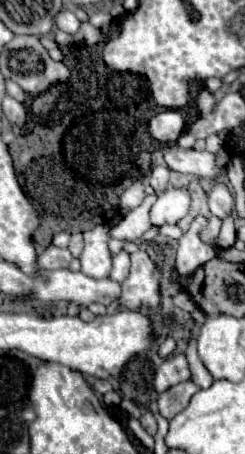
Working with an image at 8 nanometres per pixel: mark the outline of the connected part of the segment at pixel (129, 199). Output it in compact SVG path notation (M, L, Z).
M136 182L136 184L132 184L132 186L122 194L118 209L119 214L125 216L130 210L134 210L136 206L140 206L142 200L144 200L142 182Z

